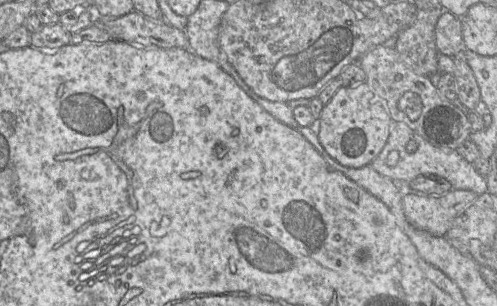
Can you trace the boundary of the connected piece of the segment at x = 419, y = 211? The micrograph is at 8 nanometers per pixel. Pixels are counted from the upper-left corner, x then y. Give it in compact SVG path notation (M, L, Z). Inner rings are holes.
M451 189L443 195L404 191L403 207L408 221L433 235L445 237L453 222L476 200L471 190Z

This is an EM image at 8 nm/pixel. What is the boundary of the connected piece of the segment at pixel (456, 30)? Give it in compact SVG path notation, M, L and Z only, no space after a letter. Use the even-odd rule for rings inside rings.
M444 10L435 30L435 43L439 53L453 57L459 51L468 49L463 41L461 17Z

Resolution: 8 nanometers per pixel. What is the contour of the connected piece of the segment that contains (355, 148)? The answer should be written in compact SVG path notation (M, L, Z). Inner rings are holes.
M367 82L341 86L323 106L316 133L323 148L339 164L360 168L369 165L381 152L390 134L392 118L383 101Z

